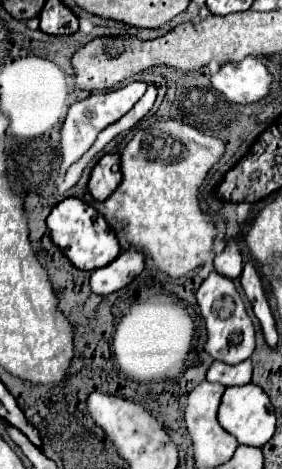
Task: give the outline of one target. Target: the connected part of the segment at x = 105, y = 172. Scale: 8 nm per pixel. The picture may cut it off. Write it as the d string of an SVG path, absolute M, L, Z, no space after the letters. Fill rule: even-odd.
M106 154L100 158L96 168L92 170L88 190L96 200L106 200L120 184L122 172L120 172L120 156L118 154Z

